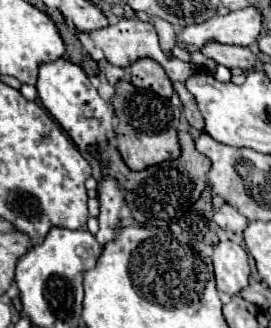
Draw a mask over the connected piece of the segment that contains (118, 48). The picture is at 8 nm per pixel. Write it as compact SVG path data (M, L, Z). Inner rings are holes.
M124 18L116 24L110 24L108 28L102 28L102 30L96 30L96 32L90 32L90 40L102 48L102 52L106 54L106 60L118 68L128 68L132 66L136 60L140 58L152 58L156 60L170 76L172 82L180 80L180 82L186 82L186 78L190 78L190 74L196 74L196 68L180 62L180 60L168 60L164 56L164 52L160 50L160 38L156 34L156 28L150 24L150 22L142 22L142 20L136 20L136 18Z

